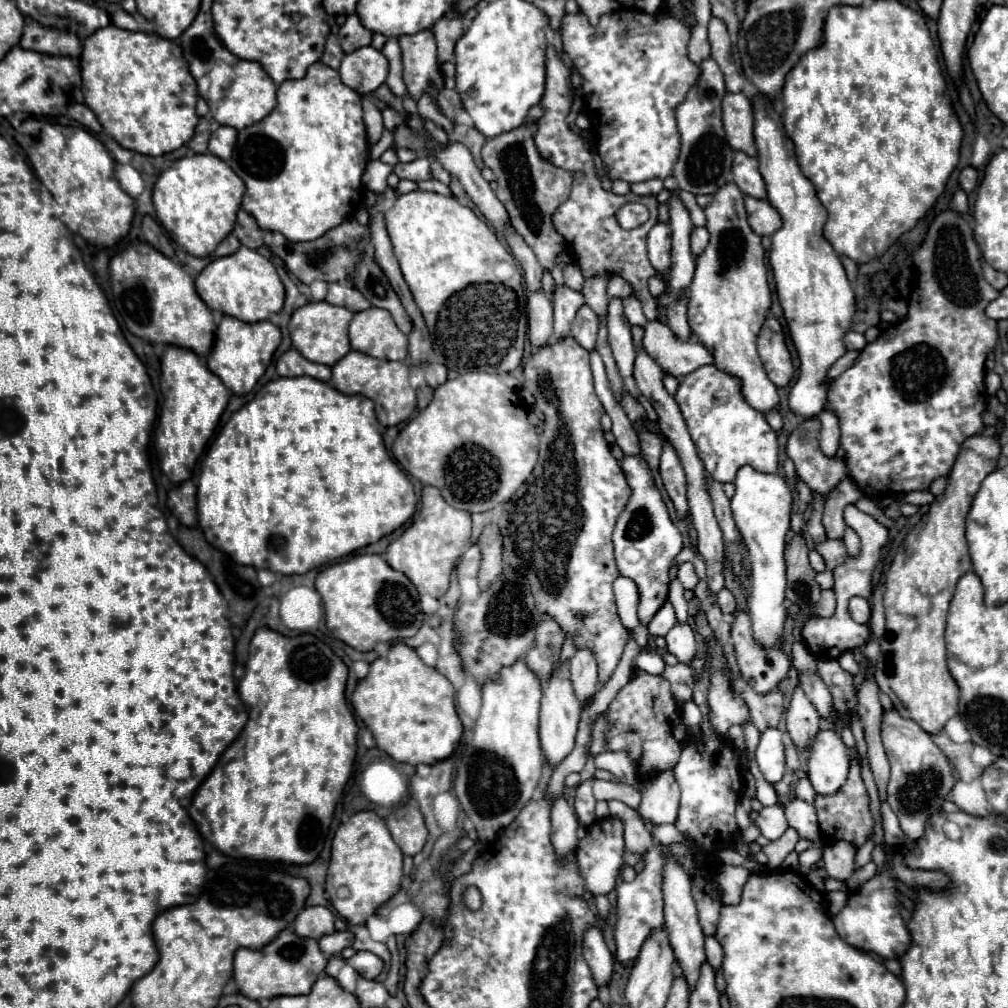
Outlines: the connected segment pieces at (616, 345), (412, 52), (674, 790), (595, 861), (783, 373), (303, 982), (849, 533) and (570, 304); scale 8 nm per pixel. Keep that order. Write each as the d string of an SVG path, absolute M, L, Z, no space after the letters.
M611 299L609 301L609 321L607 321L607 329L609 329L609 345L617 363L617 369L623 377L625 383L625 391L637 399L639 391L637 391L637 383L633 379L633 363L637 357L637 351L633 347L633 335L631 335L631 325L627 323L625 315L623 315L623 307L621 307L621 299Z
M419 31L415 35L401 35L399 45L403 51L403 81L413 101L419 101L425 93L437 99L437 93L445 87L441 65L437 61L437 45L431 31Z
M663 771L657 775L643 791L639 805L639 815L643 821L653 825L675 823L679 809L679 785L673 777L673 771Z
M613 817L597 819L593 825L587 827L587 835L579 841L575 857L579 865L579 875L585 879L585 887L593 895L605 895L611 889L615 889L617 875L623 867L623 823Z
M767 317L767 321L761 327L759 341L757 341L759 357L763 361L763 367L767 371L767 377L777 385L785 387L793 377L793 361L791 353L785 345L785 335L777 319Z
M285 929L263 949L239 949L235 953L235 981L239 993L247 999L261 1001L279 995L307 995L313 983L327 967L327 957L321 953L315 939L301 939L291 929Z
M847 527L847 529L845 529L843 541L845 541L845 545L847 545L847 553L849 553L849 555L857 555L857 553L859 553L859 547L861 547L861 543L859 543L859 537L857 537L857 533L855 533L851 527Z
M569 287L555 289L553 309L555 309L555 339L567 339L569 337L569 325L575 319L575 313L579 307L585 305L585 295L579 291L573 291Z

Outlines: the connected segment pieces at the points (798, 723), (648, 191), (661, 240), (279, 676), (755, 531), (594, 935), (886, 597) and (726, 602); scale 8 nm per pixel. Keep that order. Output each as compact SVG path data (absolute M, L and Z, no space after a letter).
M799 683L787 709L787 733L791 735L795 749L809 749L817 737L817 731L821 731L821 715Z
M649 179L649 181L641 181L641 183L631 185L631 191L635 195L657 195L661 189L663 189L661 179Z
M657 223L649 231L647 239L647 249L649 249L649 259L657 273L667 281L667 269L671 263L671 251L669 251L669 223Z
M267 627L255 631L251 645L249 645L249 661L245 665L245 677L239 683L239 695L247 707L249 721L243 727L241 735L219 757L219 763L209 773L209 777L201 783L201 787L197 789L197 793L189 805L189 817L193 819L199 835L205 841L215 845L215 849L219 849L223 855L239 857L239 859L253 859L253 861L279 861L285 865L309 865L319 857L327 829L331 825L335 805L337 805L337 801L339 801L339 797L341 797L341 793L343 793L343 789L351 777L353 761L355 761L355 749L357 749L357 723L355 723L351 709L347 707L345 683L347 683L345 663L317 637L313 637L313 635L283 637L283 635L279 635Z
M745 465L737 471L735 477L735 495L731 499L731 509L741 531L743 543L749 551L751 563L751 595L749 595L749 615L753 621L753 637L755 641L773 647L783 633L783 625L787 619L787 611L783 607L785 601L785 535L789 531L791 509L793 509L793 493L787 481L781 475L759 473L753 467Z
M589 927L583 935L583 955L593 971L593 979L597 985L605 985L613 973L613 955L605 945L603 933L599 927Z
M975 435L969 437L961 445L961 453L949 473L947 489L943 495L939 495L929 511L923 515L921 523L911 531L911 535L905 537L903 549L895 555L891 569L885 579L885 593L883 593L883 607L885 607L885 639L881 643L881 657L875 669L875 679L881 691L885 691L891 699L895 709L901 713L901 717L913 719L923 731L935 735L939 733L945 723L957 715L957 701L959 701L959 689L953 677L947 671L947 657L945 657L945 617L949 611L949 601L955 593L957 581L971 569L971 559L967 551L965 541L965 517L969 513L971 501L975 493L981 487L981 481L997 469L999 459L999 443L995 437L987 435Z
M723 589L719 595L717 595L717 601L719 601L719 607L721 607L721 611L729 617L729 615L733 615L735 611L737 611L737 603L735 603L735 597L733 597L733 593L729 591L729 589Z

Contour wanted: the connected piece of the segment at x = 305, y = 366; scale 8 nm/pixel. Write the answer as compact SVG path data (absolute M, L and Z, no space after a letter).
M289 349L277 359L277 373L279 375L313 375L313 379L329 381L331 379L331 367L311 363L305 357L301 357L295 349Z

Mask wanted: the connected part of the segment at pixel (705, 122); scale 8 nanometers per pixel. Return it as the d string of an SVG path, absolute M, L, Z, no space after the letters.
M705 59L701 65L699 81L689 89L683 103L675 107L675 117L681 133L681 155L673 167L673 177L679 189L693 195L711 195L721 185L733 179L731 163L733 149L727 143L723 123L721 123L721 101L727 93L723 83L723 73L713 59Z

